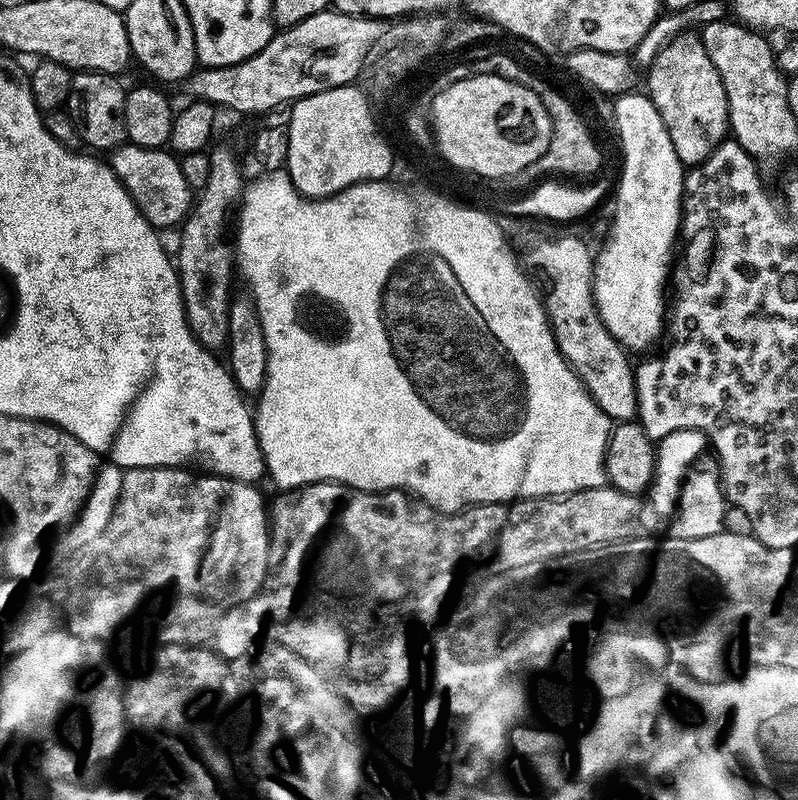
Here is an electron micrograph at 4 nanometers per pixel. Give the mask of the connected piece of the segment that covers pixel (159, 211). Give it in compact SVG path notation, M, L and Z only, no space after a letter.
M125 142L119 148L111 149L110 156L110 166L114 174L124 183L124 189L131 194L133 202L140 207L141 214L152 223L153 228L172 228L176 223L179 225L193 211L194 191L182 174L179 159L171 151L164 148L143 148Z

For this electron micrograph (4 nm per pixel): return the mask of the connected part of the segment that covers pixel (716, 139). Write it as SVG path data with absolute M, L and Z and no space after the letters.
M692 30L678 33L658 50L646 74L646 95L654 102L658 114L662 114L662 122L670 134L670 142L674 142L678 158L686 166L702 163L724 143L730 132L726 90L714 62L710 62L710 54L706 54L703 39Z

